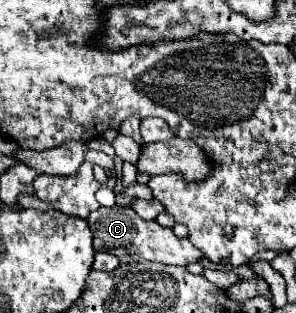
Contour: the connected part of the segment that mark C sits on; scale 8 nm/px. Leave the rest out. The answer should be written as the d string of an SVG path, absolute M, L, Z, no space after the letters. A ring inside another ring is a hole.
M111 206L111 208L99 208L91 212L89 226L93 232L93 246L95 250L111 252L121 258L121 262L135 262L135 260L153 260L173 266L187 266L191 262L199 262L205 258L201 250L197 250L187 238L177 238L173 230L159 226L155 220L141 220L131 208L123 206Z

